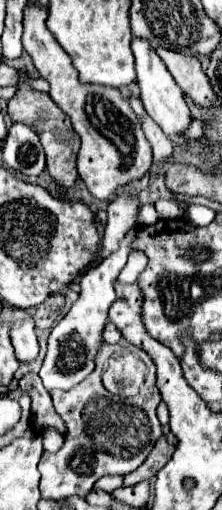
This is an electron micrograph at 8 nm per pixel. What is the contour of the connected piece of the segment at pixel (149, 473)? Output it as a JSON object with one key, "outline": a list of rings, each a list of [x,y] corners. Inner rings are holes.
{"outline":[[[171,432],[167,435],[162,435],[154,444],[154,448],[152,448],[148,458],[144,460],[144,464],[138,470],[134,470],[134,472],[124,476],[124,486],[134,486],[138,482],[152,480],[156,476],[156,472],[160,468],[164,468],[164,464],[172,458],[175,450],[176,437]]]}

